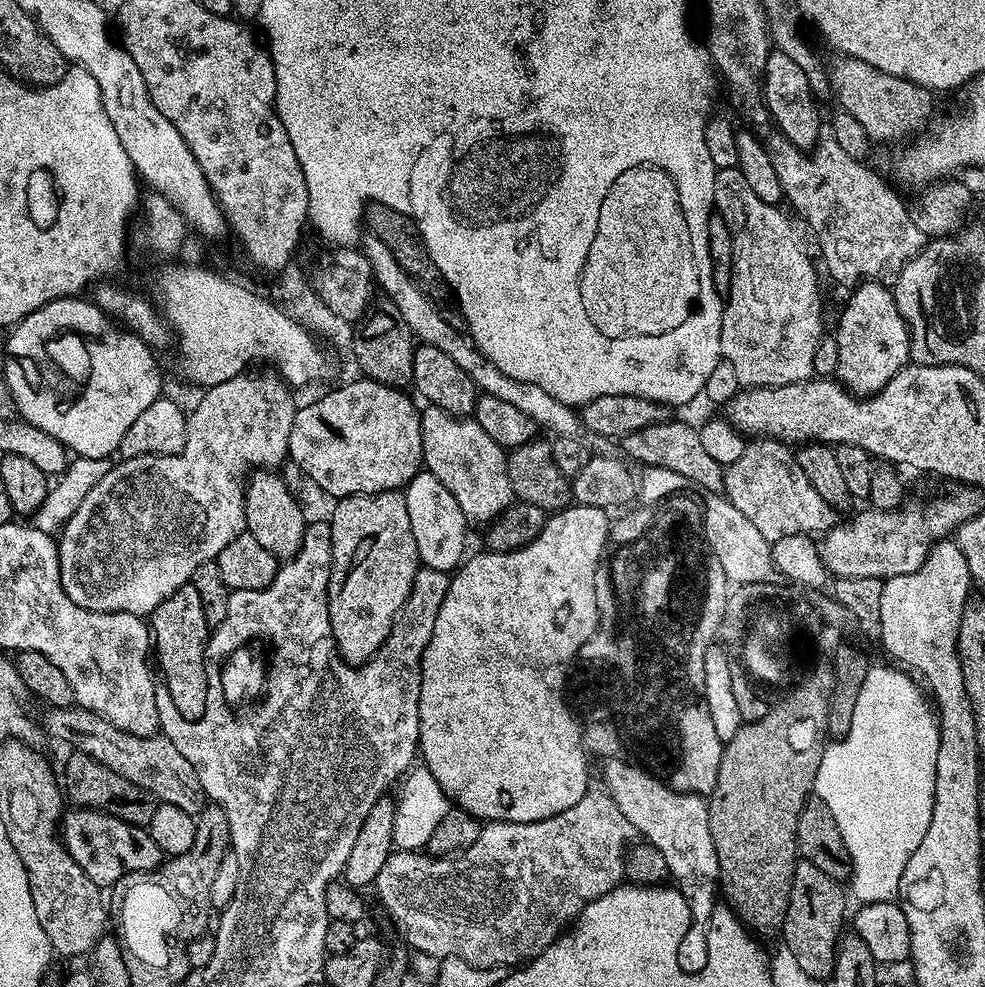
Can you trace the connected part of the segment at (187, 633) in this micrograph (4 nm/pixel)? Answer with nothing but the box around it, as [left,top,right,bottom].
[150,583,210,720]

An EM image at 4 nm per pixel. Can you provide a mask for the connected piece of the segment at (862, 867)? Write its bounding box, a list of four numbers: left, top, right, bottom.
[814,664,938,904]

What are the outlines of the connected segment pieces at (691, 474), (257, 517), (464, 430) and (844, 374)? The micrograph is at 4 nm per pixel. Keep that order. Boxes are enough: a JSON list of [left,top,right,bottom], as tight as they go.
[[622,418,724,493],[244,470,306,562],[420,406,514,526],[834,280,910,398]]

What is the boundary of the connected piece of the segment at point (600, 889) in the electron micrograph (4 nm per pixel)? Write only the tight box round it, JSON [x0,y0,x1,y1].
[374,790,634,970]

